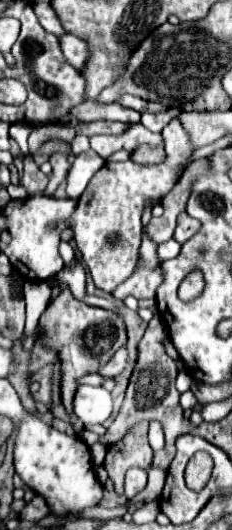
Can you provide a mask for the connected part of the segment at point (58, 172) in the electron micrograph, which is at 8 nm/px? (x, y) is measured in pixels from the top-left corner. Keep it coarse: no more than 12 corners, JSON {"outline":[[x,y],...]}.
{"outline":[[51,158],[53,174],[43,192],[29,196],[53,196],[59,180],[65,178],[69,162],[63,158]]}

